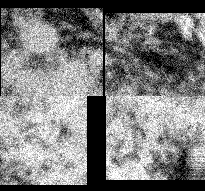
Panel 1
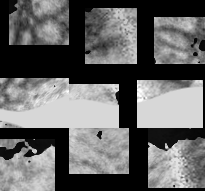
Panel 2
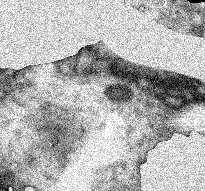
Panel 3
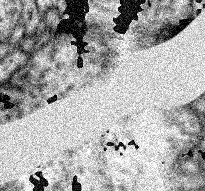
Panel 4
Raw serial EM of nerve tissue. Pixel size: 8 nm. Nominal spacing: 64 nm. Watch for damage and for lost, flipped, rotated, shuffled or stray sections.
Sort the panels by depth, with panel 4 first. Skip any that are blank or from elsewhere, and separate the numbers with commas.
4, 3, 1, 2

